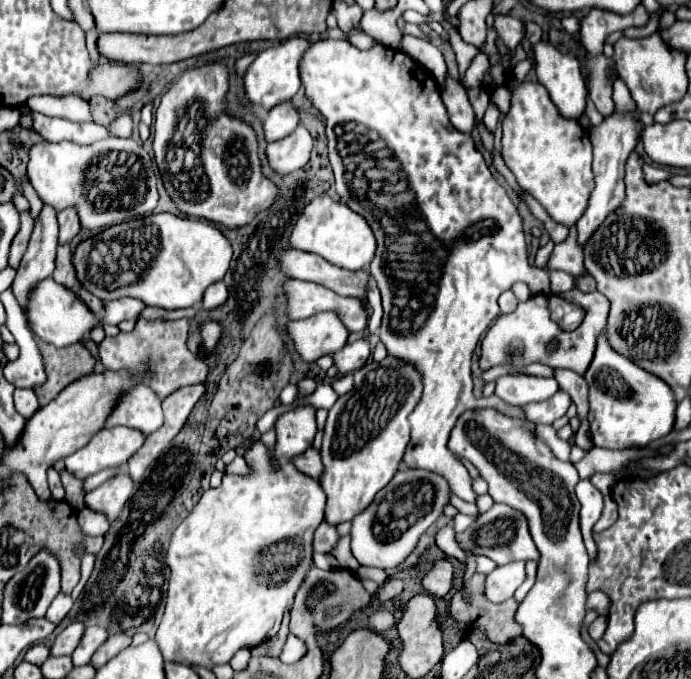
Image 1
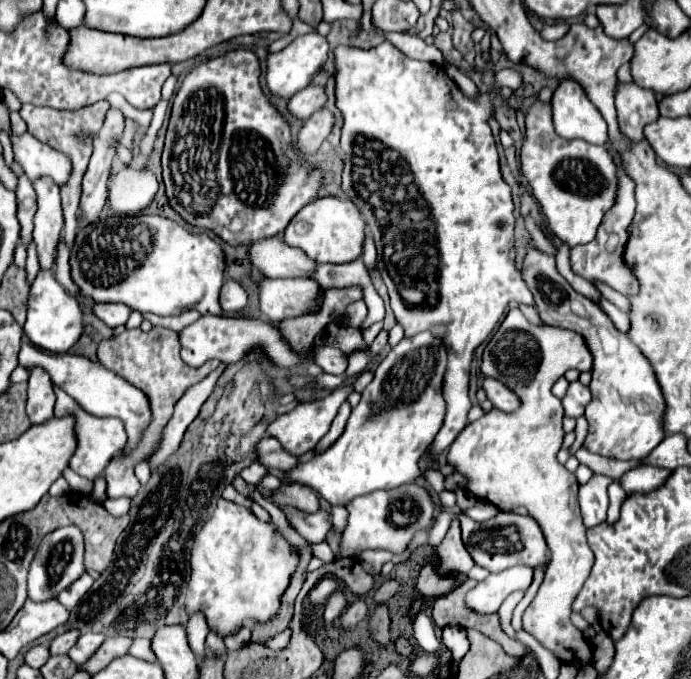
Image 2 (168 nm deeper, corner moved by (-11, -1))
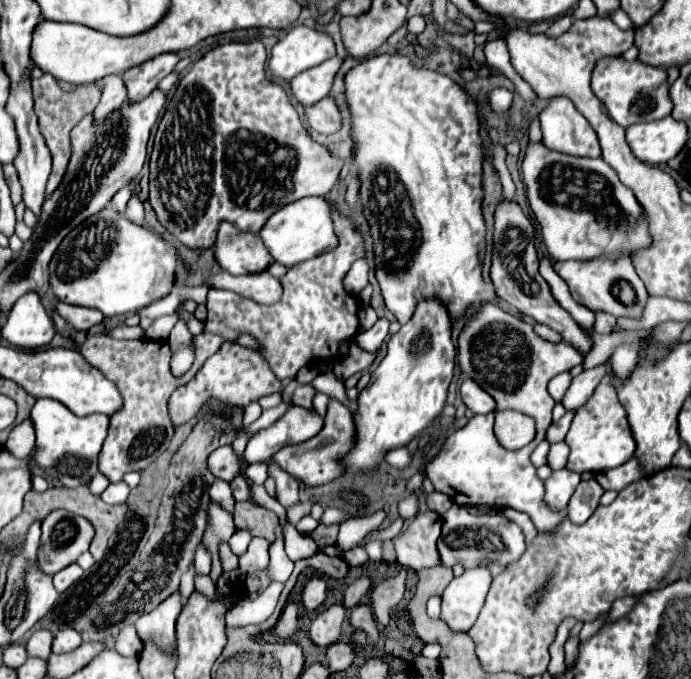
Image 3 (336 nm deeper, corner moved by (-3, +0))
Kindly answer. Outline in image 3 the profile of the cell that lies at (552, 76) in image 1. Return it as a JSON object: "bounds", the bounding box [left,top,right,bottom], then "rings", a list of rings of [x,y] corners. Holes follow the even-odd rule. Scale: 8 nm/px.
{"bounds":[539,99,601,157],"rings":[[[551,99],[539,119],[547,149],[575,157],[601,157],[597,133],[569,99]]]}

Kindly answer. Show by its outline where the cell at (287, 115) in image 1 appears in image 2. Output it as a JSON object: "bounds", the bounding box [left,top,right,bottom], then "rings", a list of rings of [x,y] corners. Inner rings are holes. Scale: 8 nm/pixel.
{"bounds":[287,86,327,122],"rings":[[[307,86],[303,90],[299,90],[287,104],[287,110],[293,118],[305,122],[311,114],[315,114],[319,108],[323,108],[327,96],[323,92],[323,88],[319,86]]]}

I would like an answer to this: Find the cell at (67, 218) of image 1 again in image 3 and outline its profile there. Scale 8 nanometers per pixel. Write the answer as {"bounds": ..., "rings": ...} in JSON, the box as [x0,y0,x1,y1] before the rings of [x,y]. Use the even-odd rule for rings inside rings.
{"bounds":[95,75,127,119],"rings":[[[109,75],[107,79],[103,79],[103,95],[99,105],[95,107],[95,117],[103,119],[107,113],[115,111],[119,103],[123,103],[125,99],[127,99],[127,89],[121,75]]]}

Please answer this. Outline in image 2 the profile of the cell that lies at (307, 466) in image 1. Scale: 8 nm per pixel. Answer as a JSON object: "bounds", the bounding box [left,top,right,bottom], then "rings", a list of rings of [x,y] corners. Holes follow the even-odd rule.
{"bounds":[257,434,299,472],"rings":[[[269,434],[257,444],[257,454],[259,454],[257,462],[263,462],[263,466],[271,466],[271,468],[277,468],[277,470],[281,470],[281,472],[295,468],[297,462],[299,462],[297,456],[289,454],[289,452],[279,444],[279,440],[277,440],[277,438],[271,438]]]}

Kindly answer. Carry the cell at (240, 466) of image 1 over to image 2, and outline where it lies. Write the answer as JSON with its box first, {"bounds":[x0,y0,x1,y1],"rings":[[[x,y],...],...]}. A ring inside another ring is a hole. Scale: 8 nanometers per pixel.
{"bounds":[283,334,447,506],"rings":[[[417,334],[415,338],[403,338],[377,366],[373,382],[363,390],[361,402],[351,410],[347,426],[337,442],[315,456],[311,462],[283,472],[283,480],[301,482],[315,488],[323,500],[331,506],[347,506],[353,498],[375,490],[391,490],[395,486],[413,482],[419,476],[419,458],[433,442],[439,426],[443,424],[445,400],[441,394],[443,374],[447,366],[447,348],[431,334]]]}

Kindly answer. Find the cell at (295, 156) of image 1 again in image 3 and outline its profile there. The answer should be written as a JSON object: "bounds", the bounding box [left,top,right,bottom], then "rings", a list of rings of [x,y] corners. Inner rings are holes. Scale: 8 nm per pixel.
{"bounds":[305,95,341,135],"rings":[[[331,95],[321,99],[317,105],[307,107],[305,115],[309,117],[309,127],[317,133],[331,135],[341,129],[341,109]]]}

